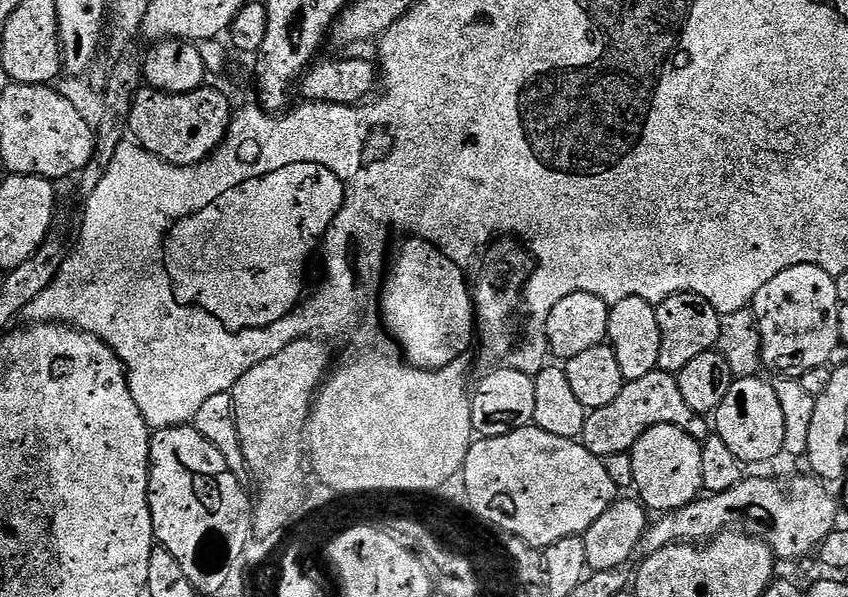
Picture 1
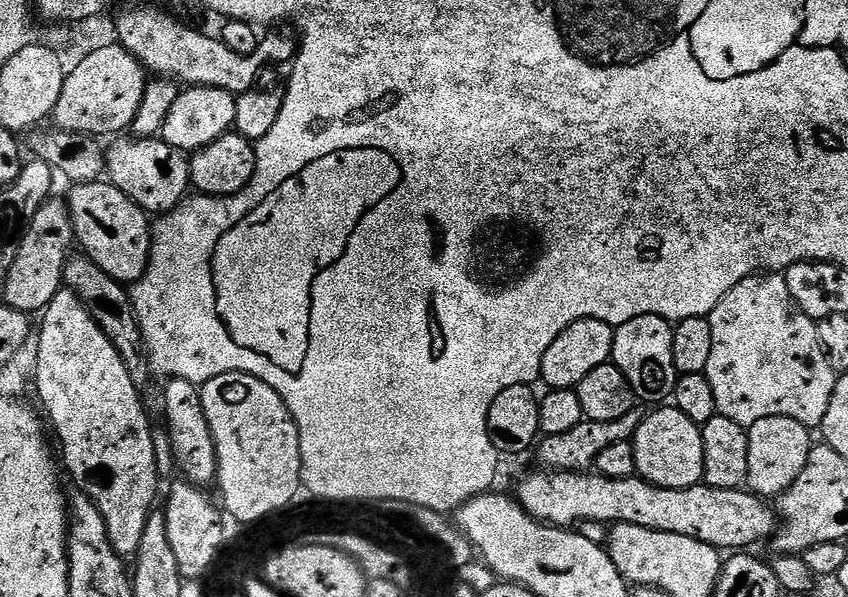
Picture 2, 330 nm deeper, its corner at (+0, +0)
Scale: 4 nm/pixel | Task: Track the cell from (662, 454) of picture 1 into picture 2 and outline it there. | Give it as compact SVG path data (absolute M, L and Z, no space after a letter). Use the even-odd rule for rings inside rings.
M660 406L649 416L641 419L634 437L636 445L636 470L641 480L659 488L689 488L701 483L704 479L704 451L702 450L701 425L696 424L686 414L682 414L675 406Z

